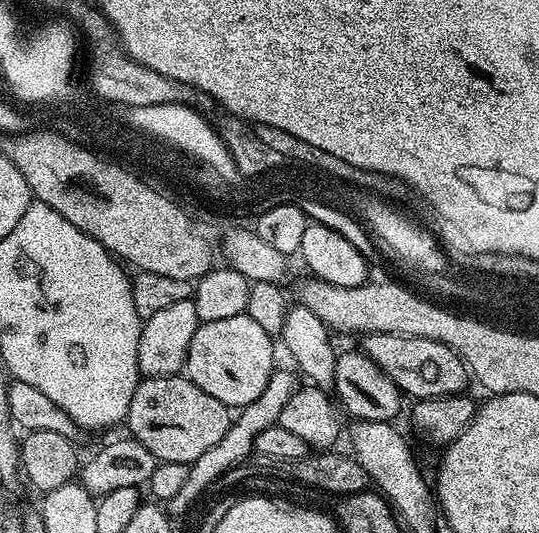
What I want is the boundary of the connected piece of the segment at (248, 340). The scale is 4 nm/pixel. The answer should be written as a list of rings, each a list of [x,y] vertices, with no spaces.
[[[246,314],[231,316],[229,320],[203,322],[192,336],[192,344],[186,357],[185,377],[196,388],[204,388],[208,396],[216,396],[220,404],[231,408],[241,408],[252,404],[274,375],[275,339],[256,320]]]

